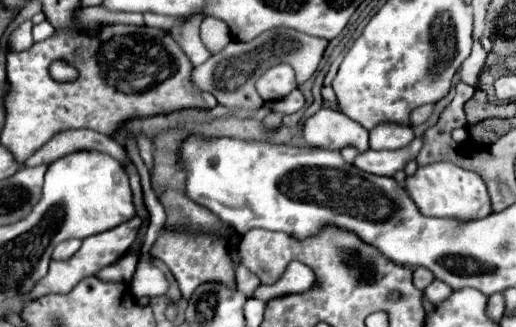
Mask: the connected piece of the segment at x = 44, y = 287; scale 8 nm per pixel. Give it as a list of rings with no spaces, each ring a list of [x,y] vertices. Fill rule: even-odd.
[[[134,216],[134,218],[126,220],[126,222],[122,222],[120,226],[112,228],[112,230],[106,230],[104,234],[96,234],[96,236],[92,236],[92,238],[84,238],[80,250],[78,250],[70,260],[62,260],[62,262],[52,260],[52,262],[50,262],[48,274],[34,286],[34,290],[32,290],[32,294],[30,294],[28,298],[40,298],[40,296],[46,296],[46,294],[68,294],[68,292],[76,286],[76,282],[80,282],[82,278],[92,276],[92,274],[96,274],[100,268],[114,264],[118,258],[122,258],[122,256],[126,254],[126,250],[128,250],[130,244],[134,242],[140,224],[142,224],[140,218]]]

